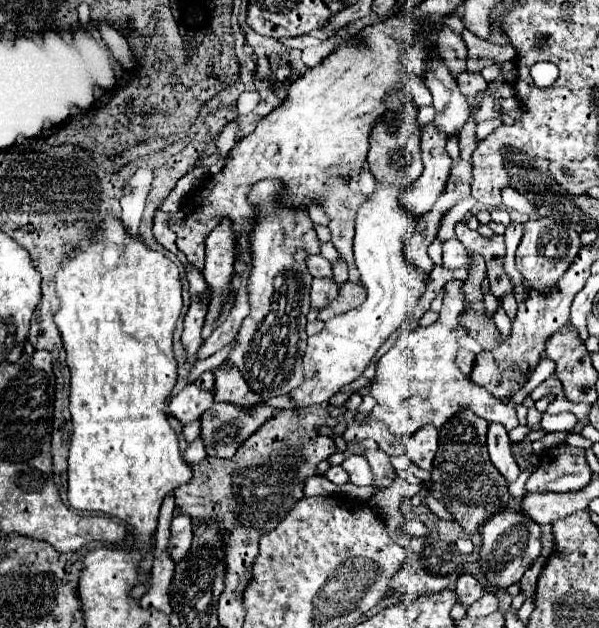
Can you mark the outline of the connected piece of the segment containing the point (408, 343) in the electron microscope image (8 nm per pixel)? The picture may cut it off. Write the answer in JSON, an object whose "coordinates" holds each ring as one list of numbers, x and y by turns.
{"coordinates":[[451,280,449,284,445,284,447,294,439,310,437,322,427,328,403,330,393,348,385,352,379,360,377,376,371,384,371,396,377,400,371,416,387,424,387,428,395,436,407,438,425,424,433,424,439,428,465,408,473,410,475,414,487,414,489,422,499,422,507,430,519,426,515,408,507,406,499,398,493,398,493,394,489,394,475,382,469,382,469,378,463,378,463,374,455,366,455,340,457,336,467,334,457,320,463,310,461,286,463,282,459,280]]}

